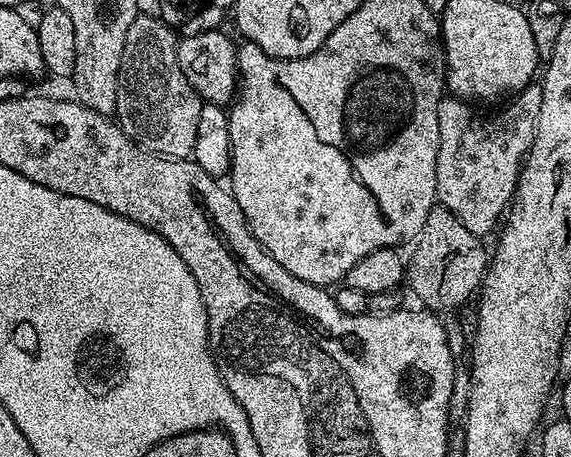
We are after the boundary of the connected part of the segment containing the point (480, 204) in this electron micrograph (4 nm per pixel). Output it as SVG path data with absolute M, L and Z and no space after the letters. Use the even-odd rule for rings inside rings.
M529 85L496 114L478 114L470 101L454 96L444 96L437 104L439 147L435 196L438 205L453 212L469 232L486 236L500 225L510 207L519 182L519 167L535 139L542 95L542 85Z

